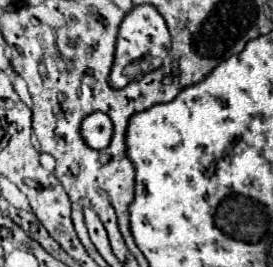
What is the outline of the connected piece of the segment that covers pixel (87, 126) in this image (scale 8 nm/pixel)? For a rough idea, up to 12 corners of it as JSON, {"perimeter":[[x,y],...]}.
{"perimeter":[[104,112],[82,120],[82,136],[90,148],[104,150],[114,124]]}

